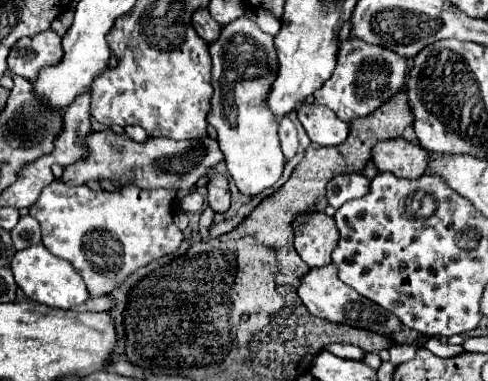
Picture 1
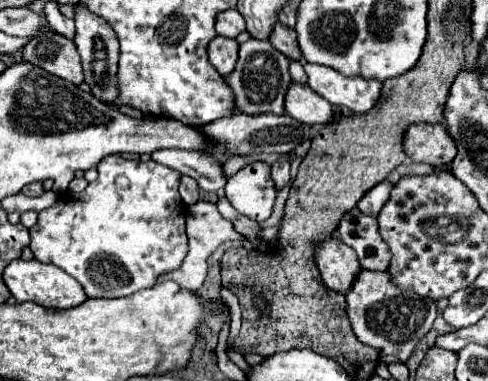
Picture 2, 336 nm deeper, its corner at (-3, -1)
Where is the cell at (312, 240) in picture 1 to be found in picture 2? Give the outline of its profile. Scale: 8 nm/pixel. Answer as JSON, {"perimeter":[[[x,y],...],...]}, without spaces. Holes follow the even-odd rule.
{"perimeter":[[[336,236],[326,238],[322,246],[316,248],[316,266],[320,270],[322,282],[340,294],[346,294],[360,272],[356,252]]]}

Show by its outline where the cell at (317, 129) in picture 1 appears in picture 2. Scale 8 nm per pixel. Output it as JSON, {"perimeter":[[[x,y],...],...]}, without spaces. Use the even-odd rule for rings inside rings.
{"perimeter":[[[292,84],[286,94],[286,114],[304,124],[328,124],[334,118],[332,106],[304,84]]]}

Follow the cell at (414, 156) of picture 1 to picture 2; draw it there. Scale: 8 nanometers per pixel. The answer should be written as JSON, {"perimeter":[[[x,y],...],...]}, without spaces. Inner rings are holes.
{"perimeter":[[[412,124],[404,134],[404,152],[414,162],[444,166],[456,156],[456,144],[442,124]]]}

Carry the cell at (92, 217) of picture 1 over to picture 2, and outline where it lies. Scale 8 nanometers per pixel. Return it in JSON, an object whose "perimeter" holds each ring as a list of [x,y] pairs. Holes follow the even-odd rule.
{"perimeter":[[[106,156],[96,166],[98,178],[80,194],[66,190],[58,194],[56,204],[38,214],[38,222],[30,228],[30,250],[44,264],[54,264],[76,278],[88,298],[122,298],[138,290],[152,288],[162,274],[176,270],[188,254],[188,238],[184,228],[186,206],[180,202],[180,172],[168,170],[158,162],[136,162],[122,156]]]}

